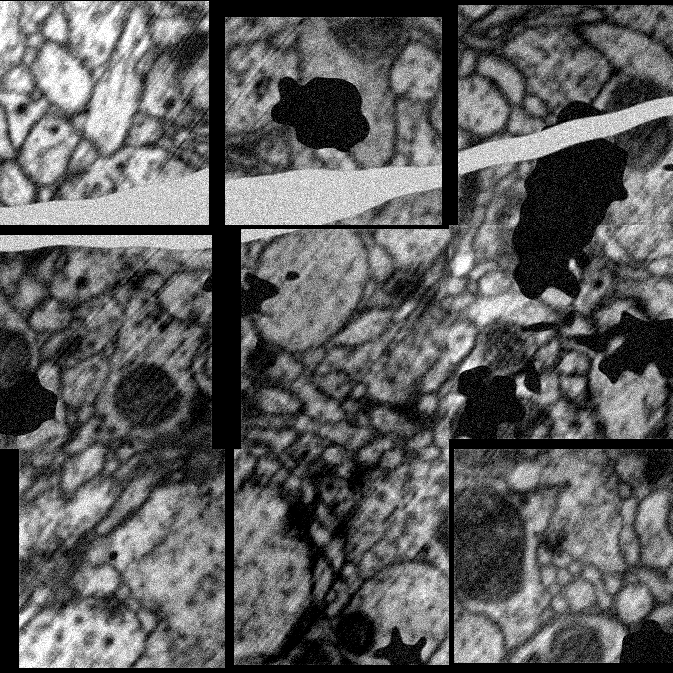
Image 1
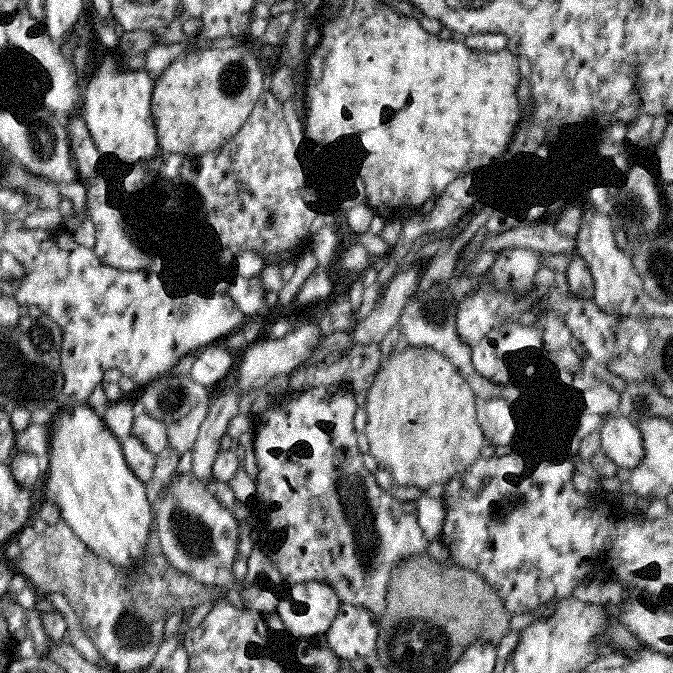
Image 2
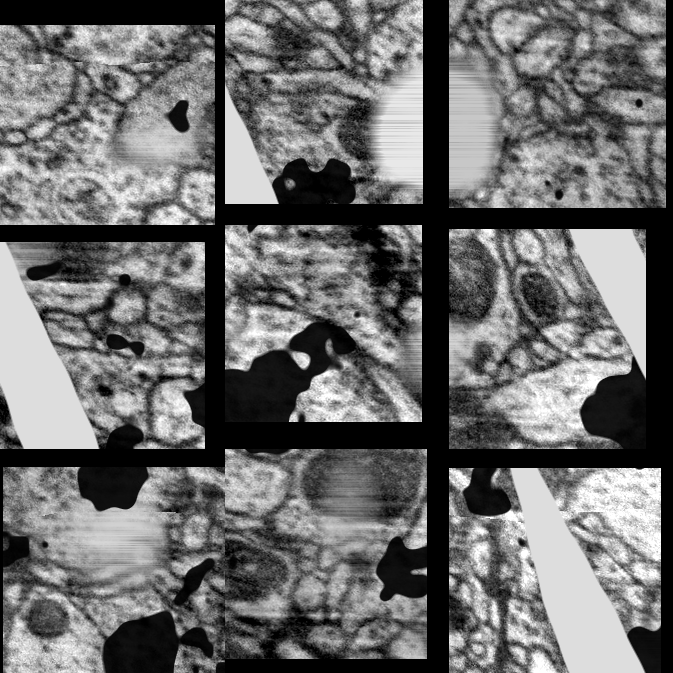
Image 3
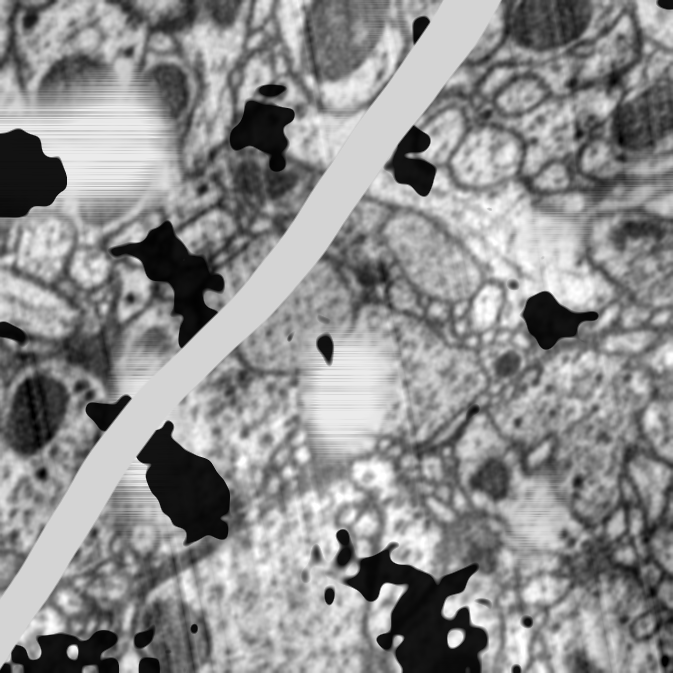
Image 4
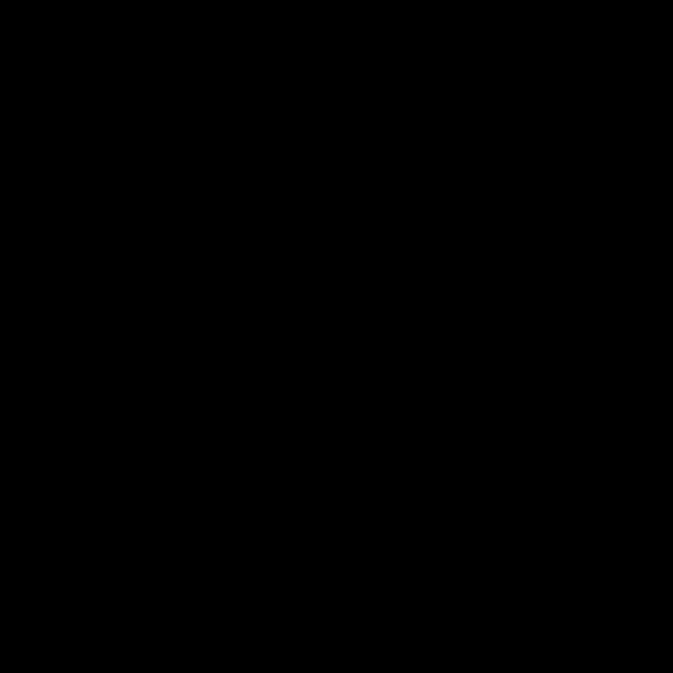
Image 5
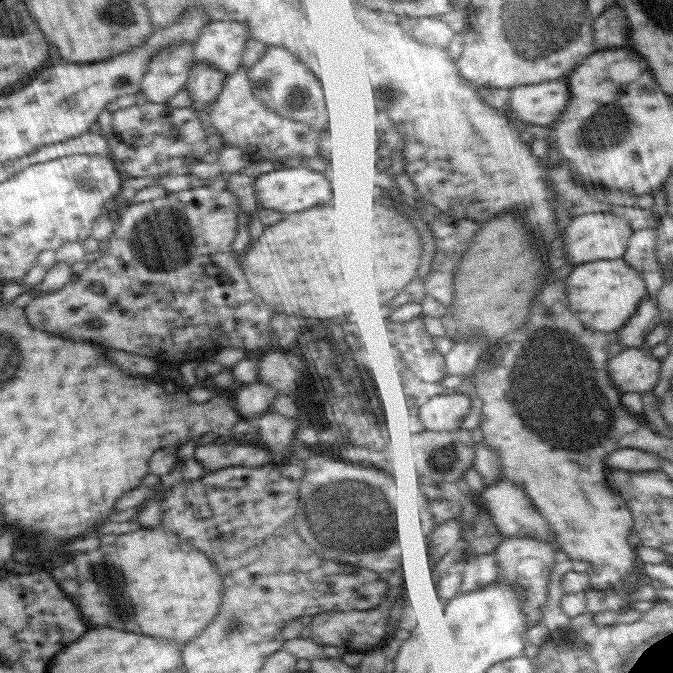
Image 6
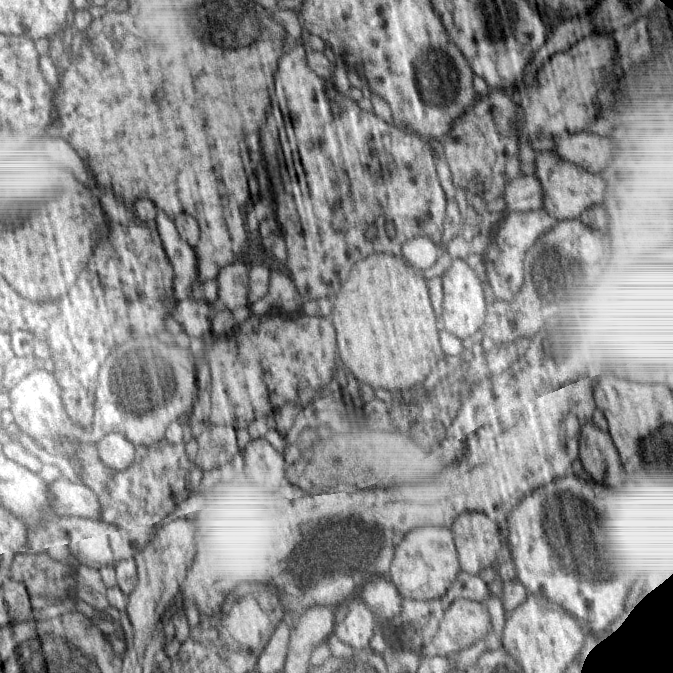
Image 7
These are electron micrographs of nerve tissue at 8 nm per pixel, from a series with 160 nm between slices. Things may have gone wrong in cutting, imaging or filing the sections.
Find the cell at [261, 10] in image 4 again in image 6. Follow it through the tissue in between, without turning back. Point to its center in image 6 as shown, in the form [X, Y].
[610, 31]

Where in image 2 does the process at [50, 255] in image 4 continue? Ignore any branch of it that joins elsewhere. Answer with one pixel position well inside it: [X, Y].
[654, 476]

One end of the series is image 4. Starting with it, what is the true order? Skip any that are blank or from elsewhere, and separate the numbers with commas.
4, 7, 6, 1, 3, 2

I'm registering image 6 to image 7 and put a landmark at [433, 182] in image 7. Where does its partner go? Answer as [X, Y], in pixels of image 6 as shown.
[176, 203]

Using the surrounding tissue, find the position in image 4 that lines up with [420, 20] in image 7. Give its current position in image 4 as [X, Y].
[5, 447]

